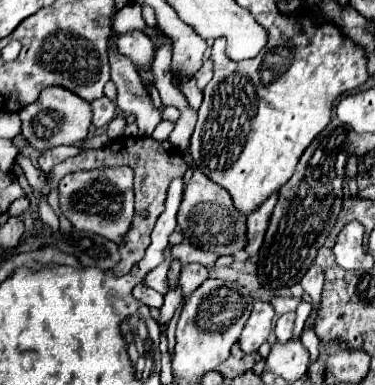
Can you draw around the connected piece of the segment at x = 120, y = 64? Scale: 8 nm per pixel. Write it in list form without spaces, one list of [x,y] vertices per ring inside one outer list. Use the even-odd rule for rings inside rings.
[[[108,51],[110,67],[112,67],[112,81],[118,87],[116,105],[124,113],[132,113],[136,117],[138,135],[150,137],[154,127],[162,121],[162,109],[154,107],[150,93],[142,87],[142,79],[130,59],[120,55],[118,51]]]

